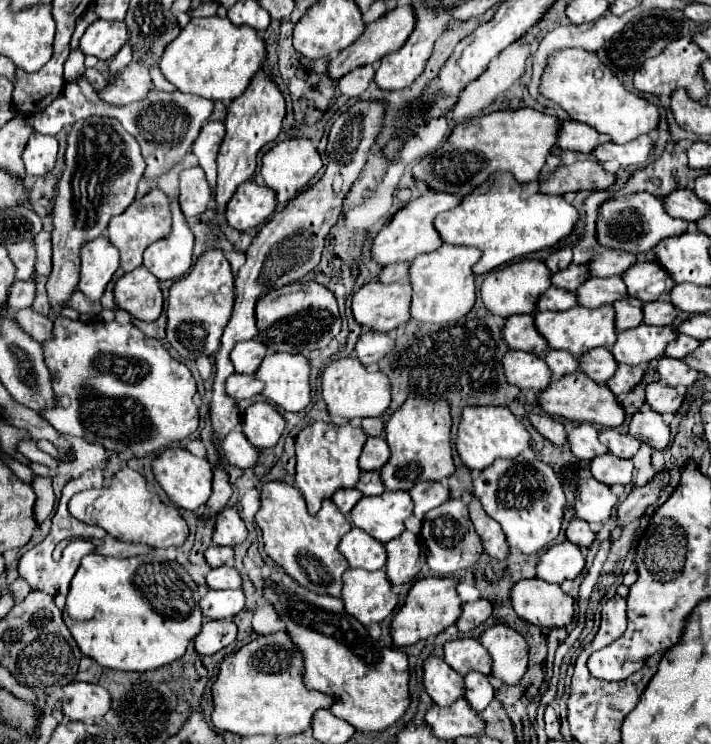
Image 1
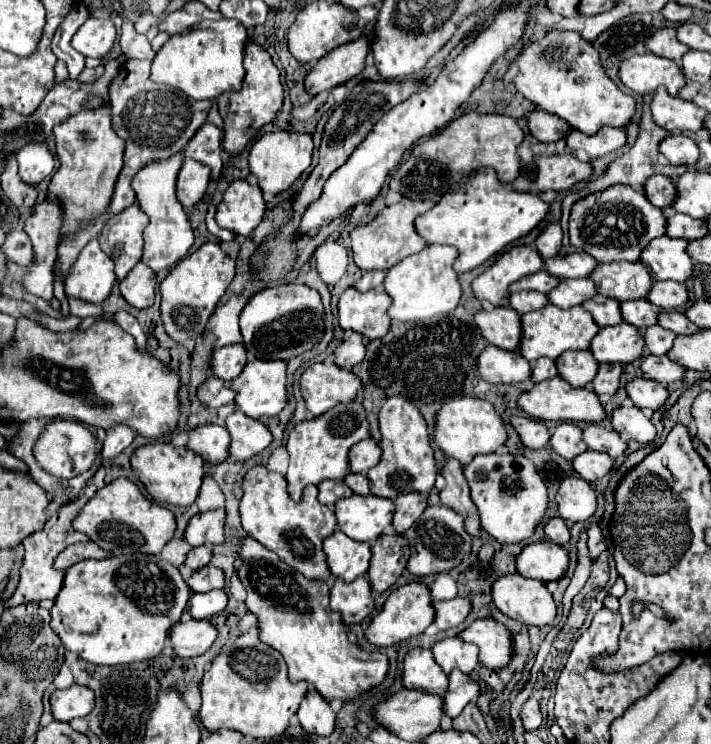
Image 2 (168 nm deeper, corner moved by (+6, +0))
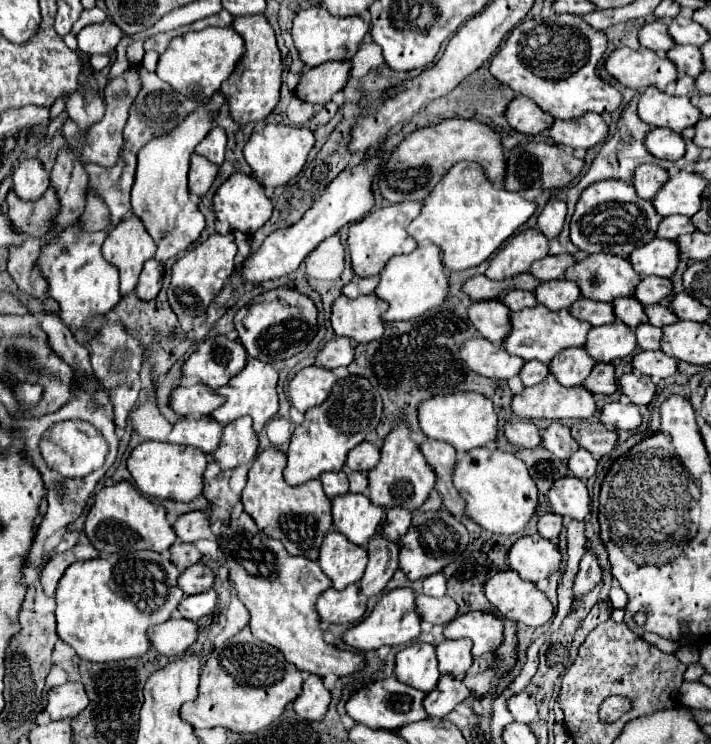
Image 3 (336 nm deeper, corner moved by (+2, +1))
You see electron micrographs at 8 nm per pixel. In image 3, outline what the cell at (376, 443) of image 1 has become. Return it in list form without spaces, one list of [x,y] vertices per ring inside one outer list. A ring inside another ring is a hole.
[[[362,442],[356,448],[350,450],[350,456],[346,460],[346,466],[350,470],[360,470],[360,472],[368,472],[370,468],[374,468],[380,460],[380,448],[370,444],[370,442]]]

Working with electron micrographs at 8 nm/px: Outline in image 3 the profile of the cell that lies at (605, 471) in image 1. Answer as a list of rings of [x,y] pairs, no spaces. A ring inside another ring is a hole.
[[[584,448],[574,452],[574,456],[570,456],[570,460],[568,460],[570,472],[580,480],[592,478],[596,474],[596,466],[598,466],[598,460],[590,452],[586,452]]]

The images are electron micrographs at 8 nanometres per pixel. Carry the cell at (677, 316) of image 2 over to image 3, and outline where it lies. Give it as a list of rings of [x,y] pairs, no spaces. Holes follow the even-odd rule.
[[[656,304],[656,306],[648,306],[646,308],[646,314],[648,314],[648,322],[652,326],[666,326],[666,324],[676,324],[678,322],[678,316],[666,306],[666,304]]]

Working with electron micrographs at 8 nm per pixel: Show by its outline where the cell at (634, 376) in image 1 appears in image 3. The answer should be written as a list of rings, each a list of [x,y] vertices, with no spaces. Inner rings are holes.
[[[598,362],[592,370],[592,376],[588,376],[582,384],[592,394],[614,394],[616,392],[616,378],[614,378],[614,366]]]

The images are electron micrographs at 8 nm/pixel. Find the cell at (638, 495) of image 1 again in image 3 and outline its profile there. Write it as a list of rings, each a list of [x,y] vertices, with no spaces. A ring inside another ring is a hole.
[[[588,550],[580,560],[580,572],[574,582],[574,596],[590,592],[600,580],[602,580],[602,568],[598,564],[598,556],[592,550]]]

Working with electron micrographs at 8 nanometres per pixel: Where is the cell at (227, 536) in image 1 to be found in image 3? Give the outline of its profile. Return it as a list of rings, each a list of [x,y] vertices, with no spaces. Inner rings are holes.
[[[188,512],[178,518],[174,532],[182,542],[196,542],[202,538],[214,538],[210,530],[210,516],[204,512]]]

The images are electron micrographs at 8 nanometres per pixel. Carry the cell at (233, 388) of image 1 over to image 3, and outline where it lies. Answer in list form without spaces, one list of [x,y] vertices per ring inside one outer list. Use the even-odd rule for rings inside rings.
[[[196,382],[190,386],[180,386],[172,394],[172,408],[174,412],[188,416],[188,414],[212,414],[226,402],[224,396],[216,394],[210,386]]]

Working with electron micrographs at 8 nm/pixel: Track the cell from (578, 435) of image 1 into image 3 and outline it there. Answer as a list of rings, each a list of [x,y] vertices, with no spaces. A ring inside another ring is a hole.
[[[552,422],[544,430],[544,434],[542,434],[542,446],[546,450],[550,450],[554,456],[562,458],[562,460],[568,460],[580,448],[578,442],[572,438],[570,428],[566,424],[560,424],[560,422]]]

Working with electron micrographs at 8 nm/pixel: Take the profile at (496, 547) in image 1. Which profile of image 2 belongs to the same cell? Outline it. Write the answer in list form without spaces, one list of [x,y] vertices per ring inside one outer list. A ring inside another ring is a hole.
[[[446,457],[446,463],[442,465],[440,475],[444,477],[444,485],[440,489],[440,503],[458,511],[464,517],[466,531],[472,537],[480,537],[482,529],[480,529],[480,521],[478,521],[478,509],[470,499],[470,489],[462,475],[460,461]]]

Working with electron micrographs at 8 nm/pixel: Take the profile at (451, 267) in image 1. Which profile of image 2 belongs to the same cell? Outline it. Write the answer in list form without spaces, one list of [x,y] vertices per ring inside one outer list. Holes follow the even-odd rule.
[[[426,245],[420,253],[408,255],[398,265],[394,265],[384,281],[384,291],[392,297],[392,305],[388,309],[390,319],[396,321],[418,321],[434,315],[450,313],[462,295],[458,275],[452,269],[458,251],[450,245]]]

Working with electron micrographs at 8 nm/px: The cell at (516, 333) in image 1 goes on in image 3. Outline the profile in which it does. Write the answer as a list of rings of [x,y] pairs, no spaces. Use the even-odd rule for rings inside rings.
[[[488,300],[488,302],[474,302],[468,308],[470,322],[476,326],[476,330],[490,342],[504,342],[510,334],[510,310],[500,300]]]

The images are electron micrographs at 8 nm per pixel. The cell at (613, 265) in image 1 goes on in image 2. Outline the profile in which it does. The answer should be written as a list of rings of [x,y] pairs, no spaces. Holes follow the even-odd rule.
[[[576,251],[572,255],[558,255],[544,261],[544,269],[556,279],[570,279],[570,277],[588,277],[588,273],[596,267],[588,253]]]

